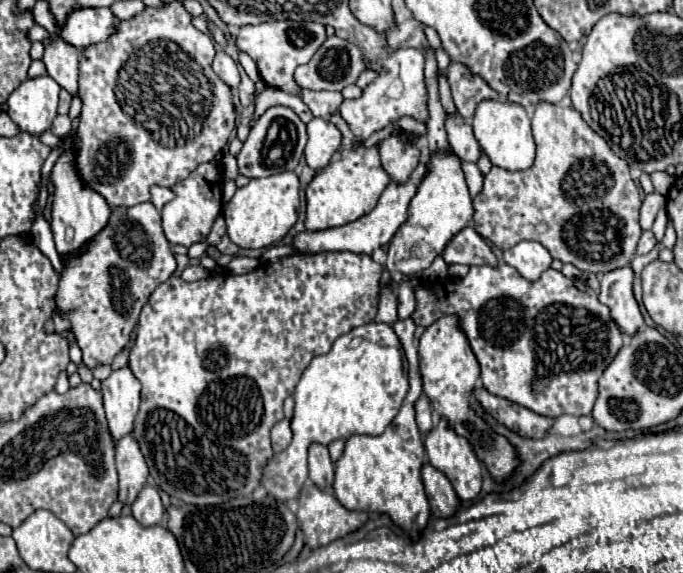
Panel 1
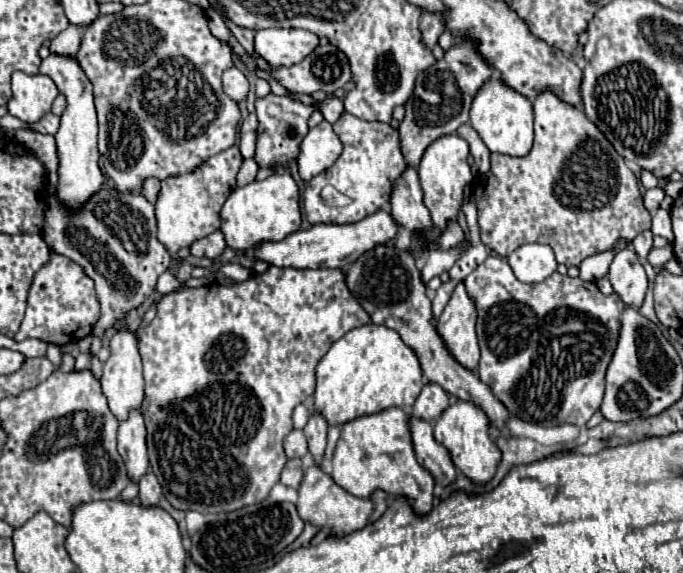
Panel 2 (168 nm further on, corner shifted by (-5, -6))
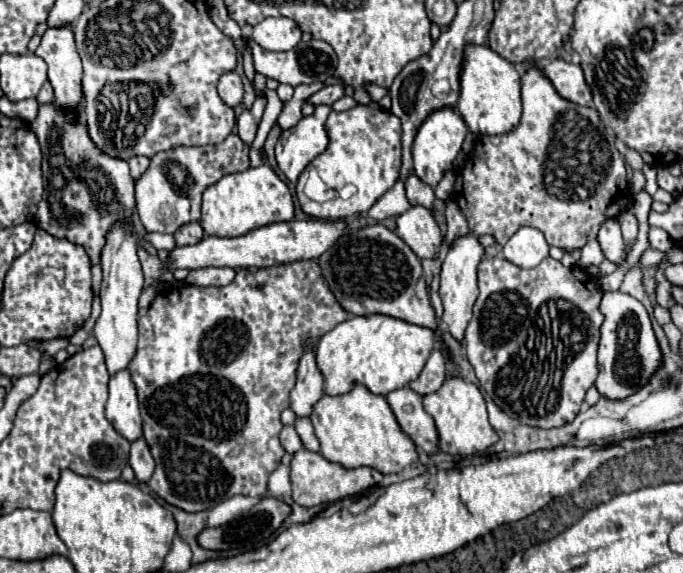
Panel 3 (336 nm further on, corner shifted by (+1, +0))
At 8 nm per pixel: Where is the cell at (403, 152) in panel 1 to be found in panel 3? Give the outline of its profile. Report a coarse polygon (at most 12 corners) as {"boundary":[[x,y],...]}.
{"boundary":[[422,205],[396,217],[396,233],[420,259],[442,247],[440,227]]}

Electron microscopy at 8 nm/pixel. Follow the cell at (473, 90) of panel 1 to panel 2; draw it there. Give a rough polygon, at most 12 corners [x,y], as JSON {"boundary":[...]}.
{"boundary":[[454,43],[418,75],[400,121],[402,153],[468,123],[494,69],[476,43]]}

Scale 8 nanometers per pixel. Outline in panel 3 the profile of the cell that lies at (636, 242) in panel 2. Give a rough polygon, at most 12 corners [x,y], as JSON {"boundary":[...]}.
{"boundary":[[628,209],[620,219],[624,239],[628,243],[638,235],[638,221]]}

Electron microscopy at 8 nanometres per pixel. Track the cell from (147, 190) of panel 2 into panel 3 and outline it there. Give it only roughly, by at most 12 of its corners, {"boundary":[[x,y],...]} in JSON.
{"boundary":[[132,157],[130,173],[134,179],[146,173],[150,159]]}

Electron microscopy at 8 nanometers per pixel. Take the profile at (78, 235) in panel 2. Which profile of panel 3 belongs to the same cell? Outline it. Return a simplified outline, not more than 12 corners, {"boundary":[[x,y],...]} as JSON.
{"boundary":[[54,103],[42,147],[36,225],[100,263],[134,227],[134,179]]}

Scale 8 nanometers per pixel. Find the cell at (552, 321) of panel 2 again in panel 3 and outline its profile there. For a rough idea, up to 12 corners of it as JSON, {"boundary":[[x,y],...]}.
{"boundary":[[550,257],[478,265],[464,345],[522,425],[578,415],[604,291]]}

